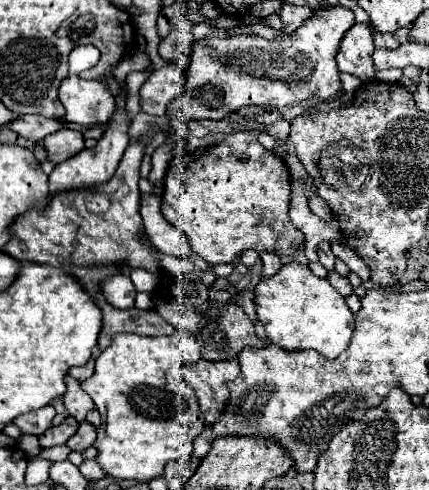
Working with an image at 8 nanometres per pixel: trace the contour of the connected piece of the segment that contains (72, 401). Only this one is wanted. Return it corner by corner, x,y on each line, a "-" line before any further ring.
69,377
69,383
67,383
67,393
63,395
63,401
65,401
65,407
67,407
67,413
71,417
75,417
77,421
85,421
87,413
91,409
95,409
95,403
89,399
89,395
85,395
85,391
81,389
81,381

